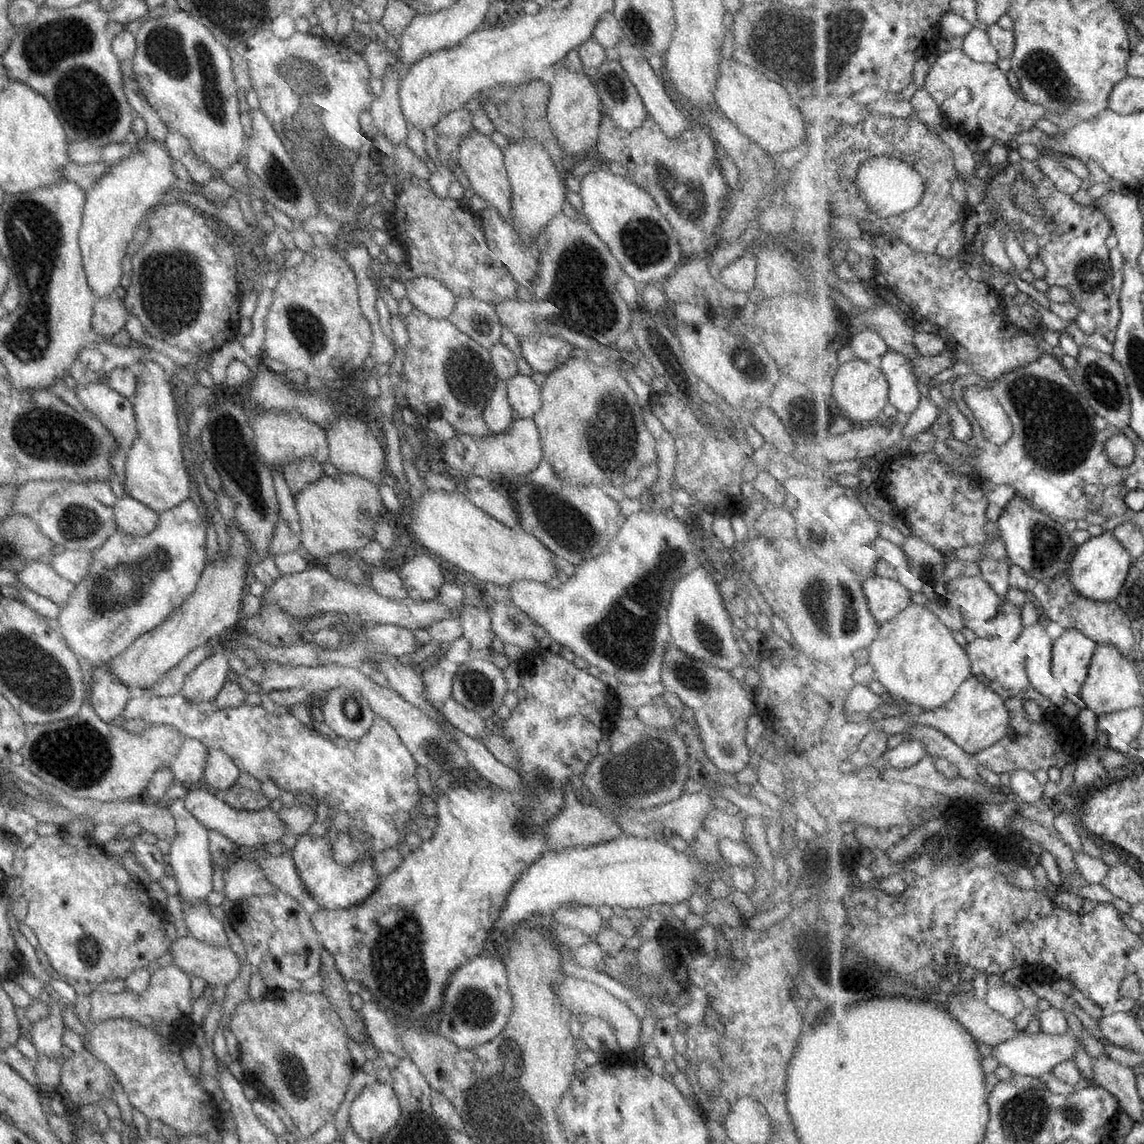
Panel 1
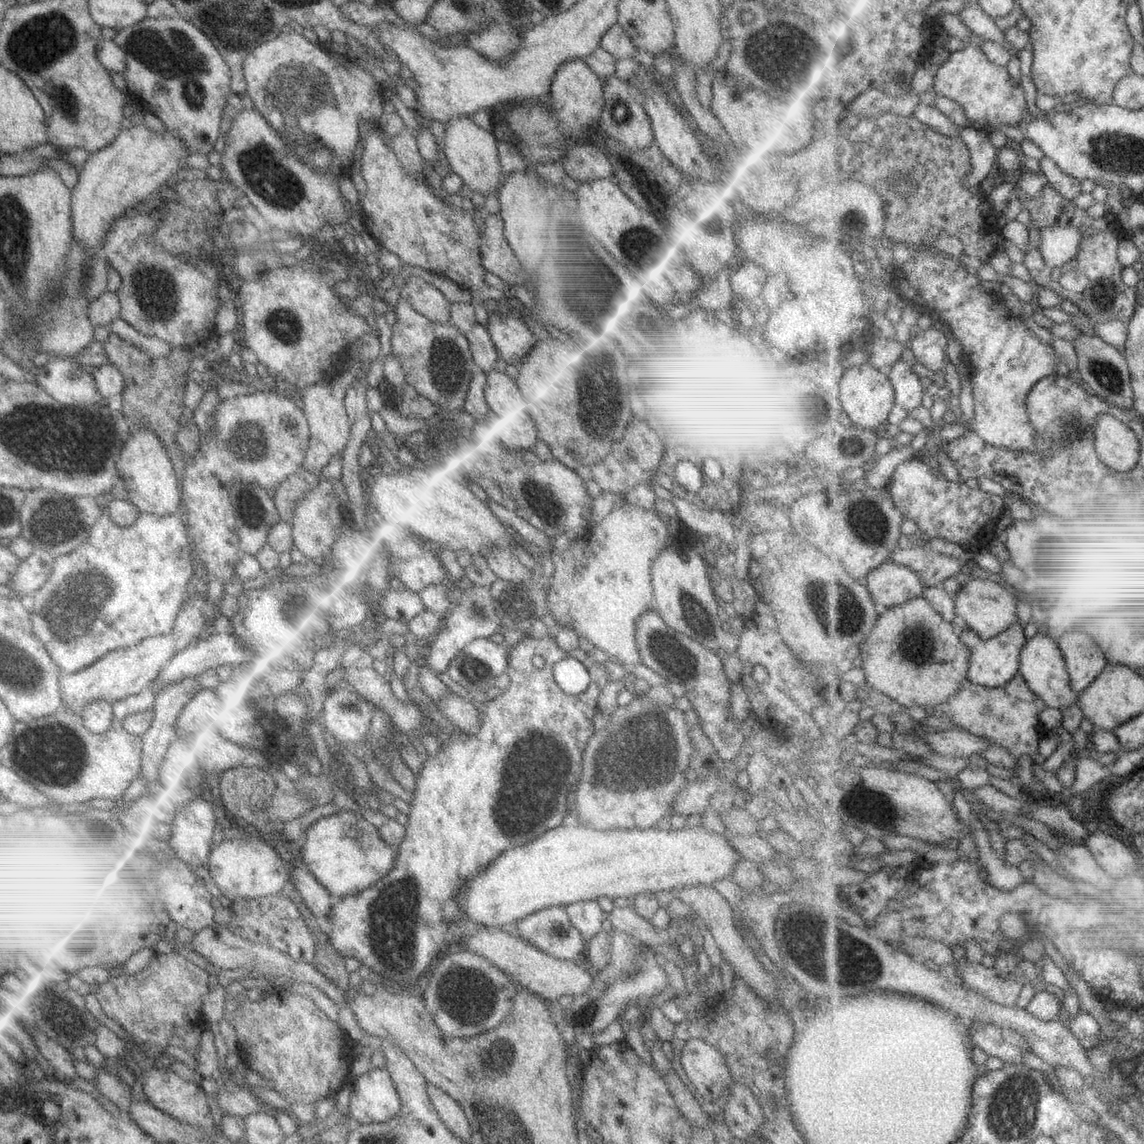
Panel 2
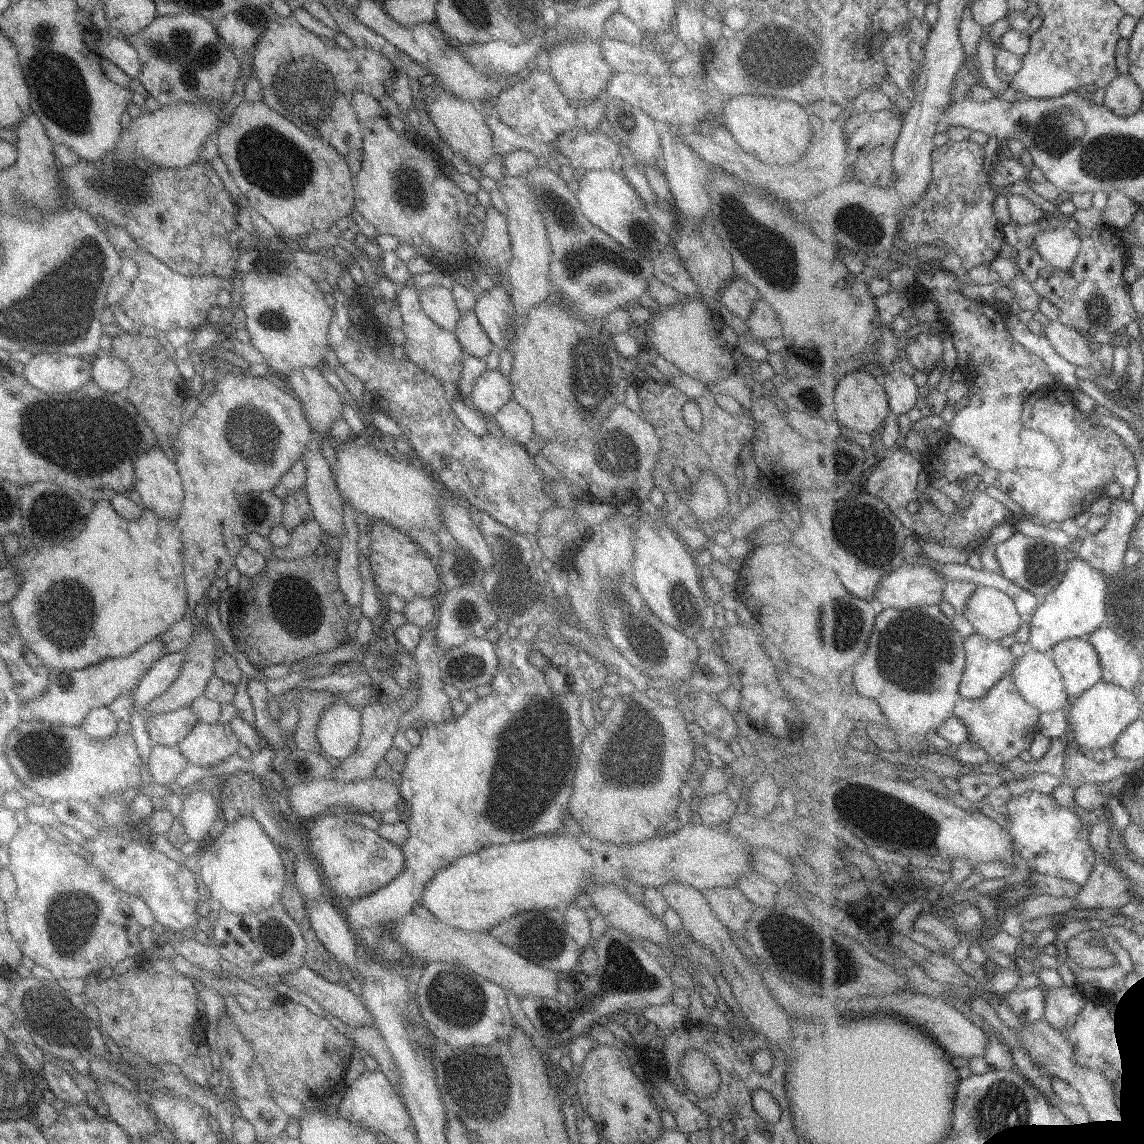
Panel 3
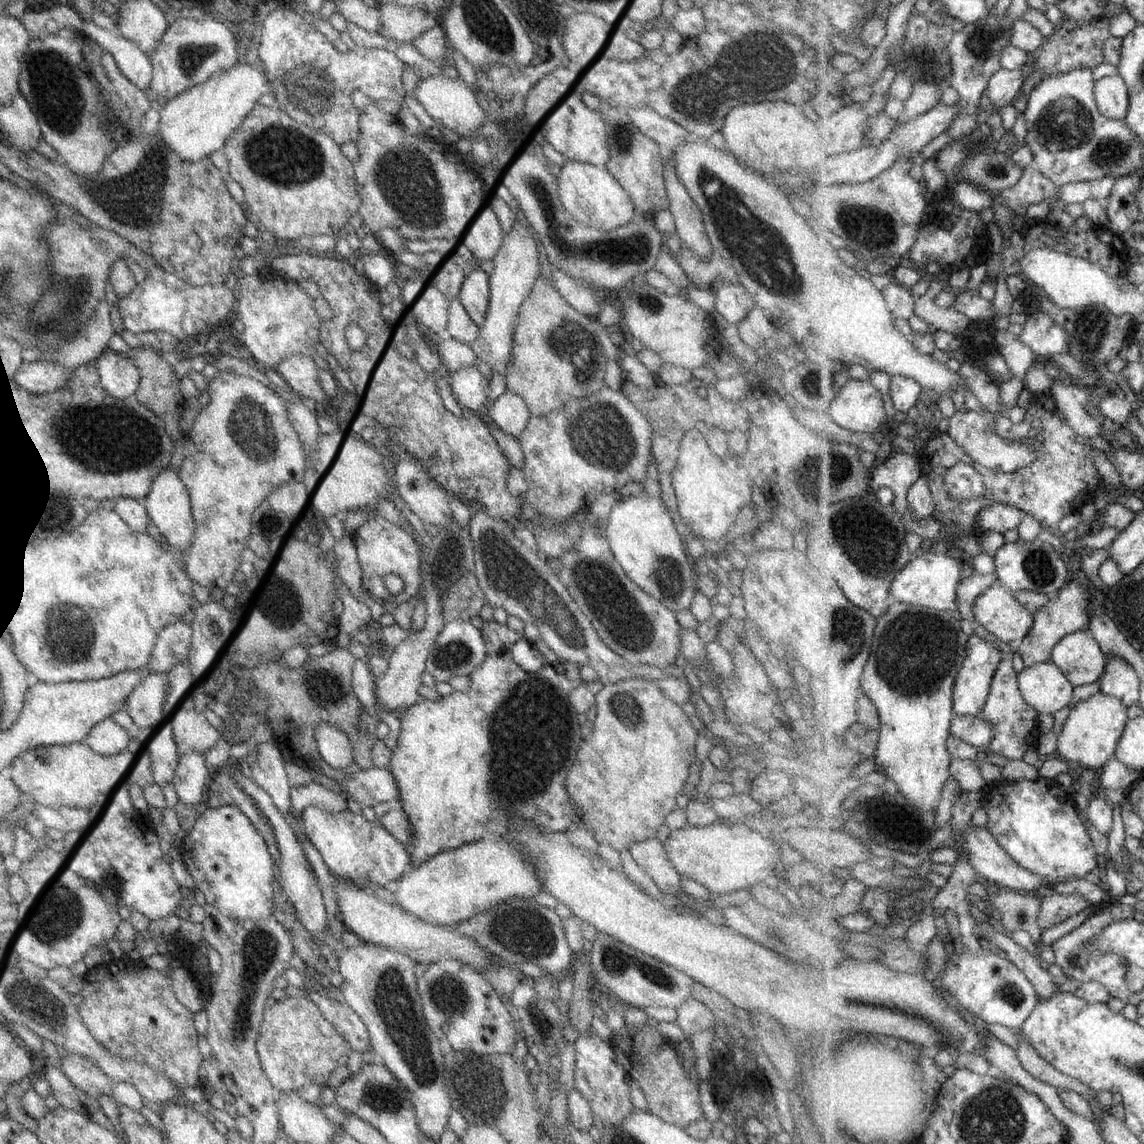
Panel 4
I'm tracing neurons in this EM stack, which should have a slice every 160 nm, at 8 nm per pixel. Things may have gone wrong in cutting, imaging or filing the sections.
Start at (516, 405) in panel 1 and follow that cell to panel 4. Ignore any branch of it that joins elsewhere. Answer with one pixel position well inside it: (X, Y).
(469, 387)

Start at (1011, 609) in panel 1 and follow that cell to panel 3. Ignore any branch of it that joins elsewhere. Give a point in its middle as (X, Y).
(989, 662)

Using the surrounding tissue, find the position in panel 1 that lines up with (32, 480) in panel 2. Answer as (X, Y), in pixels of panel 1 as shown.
(43, 481)

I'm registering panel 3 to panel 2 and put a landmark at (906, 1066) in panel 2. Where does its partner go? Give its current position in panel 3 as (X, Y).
(902, 1071)

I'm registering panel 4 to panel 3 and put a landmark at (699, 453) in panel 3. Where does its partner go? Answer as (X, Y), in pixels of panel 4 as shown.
(693, 449)

